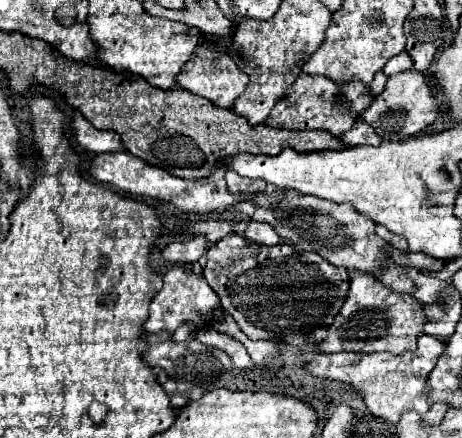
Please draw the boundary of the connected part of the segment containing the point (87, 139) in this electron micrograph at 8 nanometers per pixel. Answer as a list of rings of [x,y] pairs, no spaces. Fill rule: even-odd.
[[[74,112],[74,114],[70,116],[70,126],[74,128],[74,138],[76,138],[76,142],[78,142],[82,148],[90,150],[90,152],[102,154],[102,152],[124,150],[124,148],[122,148],[122,140],[118,140],[118,134],[94,128],[80,112]]]

